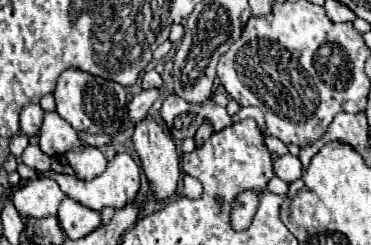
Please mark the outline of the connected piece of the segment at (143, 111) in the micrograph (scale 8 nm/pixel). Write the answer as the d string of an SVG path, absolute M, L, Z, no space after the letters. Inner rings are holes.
M157 87L157 89L141 91L139 95L135 95L133 101L131 101L131 105L129 105L129 111L127 111L127 121L129 123L141 121L147 115L149 107L161 97L161 91L163 91L163 87Z

